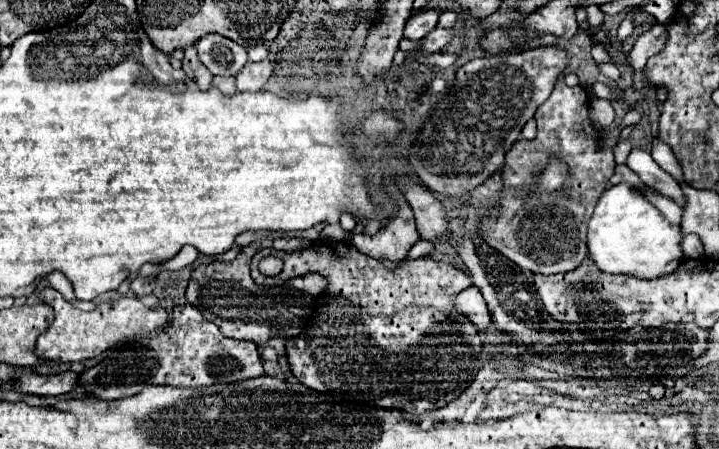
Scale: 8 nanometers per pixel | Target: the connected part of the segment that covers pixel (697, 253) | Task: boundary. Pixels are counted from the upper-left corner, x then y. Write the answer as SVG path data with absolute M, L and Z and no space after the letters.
M685 235L681 247L683 247L685 257L691 257L691 259L703 257L703 243L701 243L701 239L697 235Z

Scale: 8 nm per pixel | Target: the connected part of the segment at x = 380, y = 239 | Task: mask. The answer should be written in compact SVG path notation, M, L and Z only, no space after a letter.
M385 177L385 187L397 203L397 215L389 217L387 225L377 231L377 235L355 234L353 245L373 259L387 259L397 263L407 257L409 249L421 239L421 235L417 233L413 211L401 197L399 189L389 181L389 177Z

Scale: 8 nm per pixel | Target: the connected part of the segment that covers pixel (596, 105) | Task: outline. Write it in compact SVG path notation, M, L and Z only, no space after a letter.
M593 99L591 101L591 121L597 125L597 129L607 129L613 123L613 105L607 99Z

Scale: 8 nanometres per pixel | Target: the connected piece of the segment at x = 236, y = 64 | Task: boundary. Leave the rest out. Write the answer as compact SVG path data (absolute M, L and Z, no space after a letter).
M209 33L201 37L195 43L195 49L201 63L213 75L237 75L243 69L243 65L249 61L245 47L217 33Z

